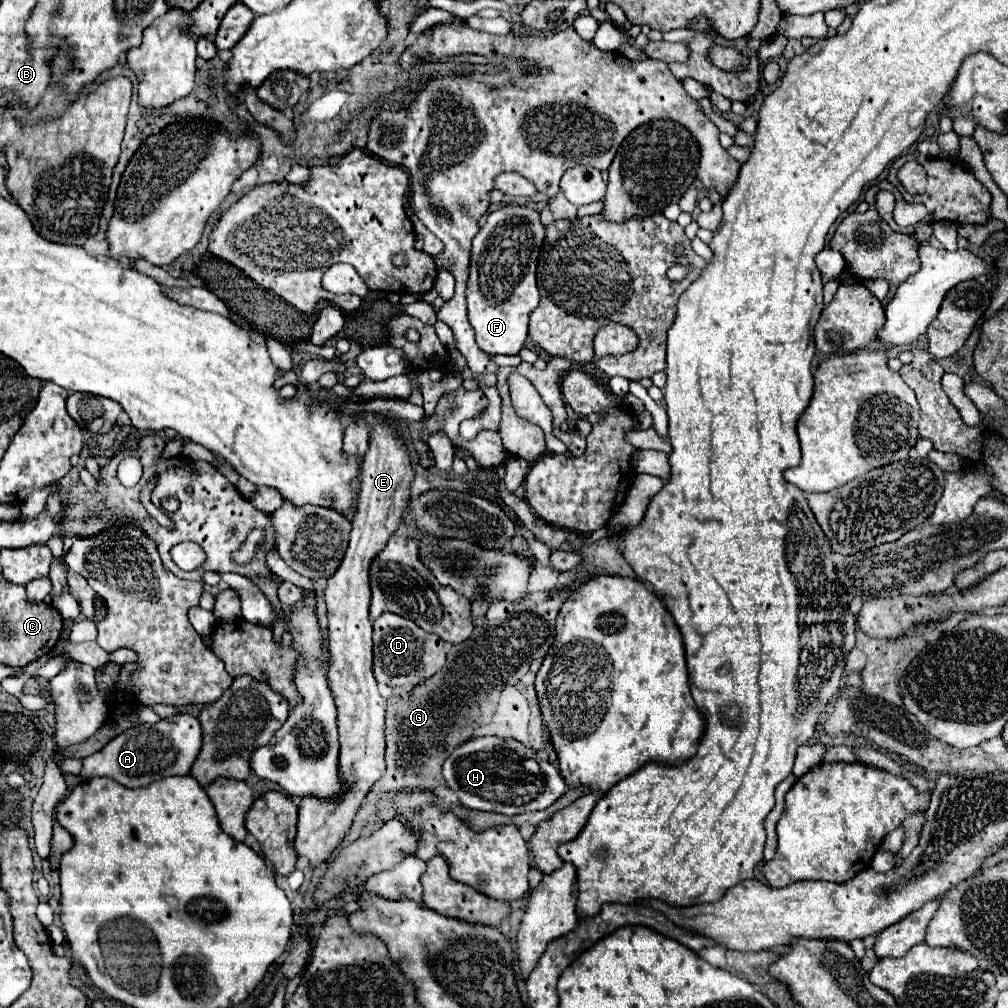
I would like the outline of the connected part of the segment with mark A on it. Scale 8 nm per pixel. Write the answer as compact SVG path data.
M174 714L170 718L158 720L156 724L138 724L124 730L120 736L112 738L100 752L84 758L80 776L108 776L128 788L140 788L154 780L166 776L184 776L190 774L190 768L200 752L202 728L198 718L190 714Z

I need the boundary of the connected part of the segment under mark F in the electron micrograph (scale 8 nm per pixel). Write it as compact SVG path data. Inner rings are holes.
M506 204L490 212L486 224L474 236L466 302L480 350L488 354L518 354L522 350L528 336L528 316L540 300L536 264L544 236L540 212L520 204Z

